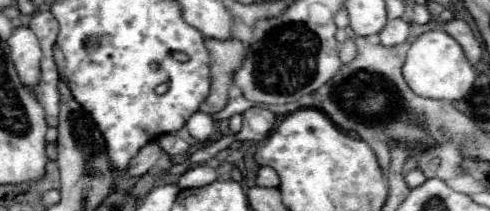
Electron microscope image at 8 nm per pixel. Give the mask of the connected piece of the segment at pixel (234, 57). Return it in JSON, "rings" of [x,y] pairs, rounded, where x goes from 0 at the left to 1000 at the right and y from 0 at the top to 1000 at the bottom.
{"rings":[[[422,180],[418,218],[427,237],[427,322],[431,322],[431,436],[410,483],[410,531],[439,540],[463,493],[463,427],[471,408],[471,351],[492,313],[500,218],[484,180],[435,190]]]}

